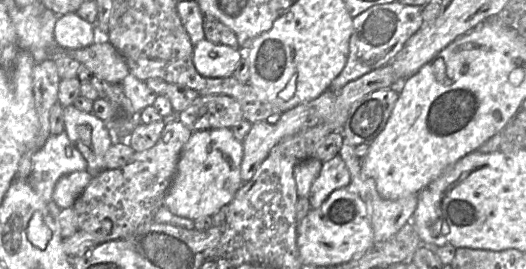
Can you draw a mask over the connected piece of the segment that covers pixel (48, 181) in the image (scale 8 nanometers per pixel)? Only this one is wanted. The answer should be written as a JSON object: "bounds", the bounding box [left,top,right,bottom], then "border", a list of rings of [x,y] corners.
{"bounds":[29,131,87,219],"border":[[[63,131],[59,135],[51,134],[44,146],[32,156],[31,163],[29,182],[56,219],[62,211],[53,199],[56,183],[66,174],[87,170],[87,161]]]}

